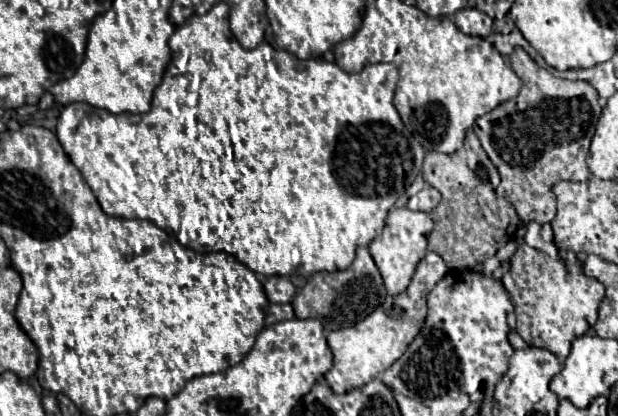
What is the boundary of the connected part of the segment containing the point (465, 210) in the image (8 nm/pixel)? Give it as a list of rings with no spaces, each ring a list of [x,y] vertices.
[[[473,131],[467,133],[465,145],[453,155],[427,153],[423,177],[443,195],[441,203],[429,213],[435,227],[427,237],[427,249],[441,255],[451,271],[471,269],[485,257],[493,257],[511,239],[511,229],[513,225],[519,225],[519,217],[509,201],[495,195],[499,173]]]

